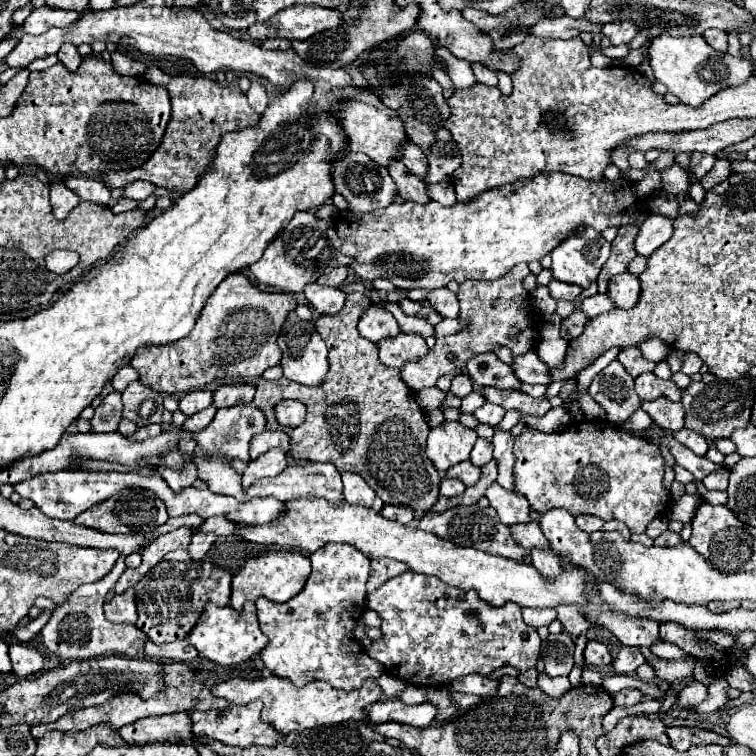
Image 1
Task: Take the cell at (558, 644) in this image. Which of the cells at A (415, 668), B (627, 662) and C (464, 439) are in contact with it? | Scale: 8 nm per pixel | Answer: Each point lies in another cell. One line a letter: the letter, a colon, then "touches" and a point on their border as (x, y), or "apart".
A: touches (540, 648)
B: apart
C: apart

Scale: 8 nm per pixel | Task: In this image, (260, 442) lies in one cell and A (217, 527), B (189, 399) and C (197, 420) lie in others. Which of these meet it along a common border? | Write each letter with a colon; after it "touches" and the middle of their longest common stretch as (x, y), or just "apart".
A: apart
B: apart
C: apart

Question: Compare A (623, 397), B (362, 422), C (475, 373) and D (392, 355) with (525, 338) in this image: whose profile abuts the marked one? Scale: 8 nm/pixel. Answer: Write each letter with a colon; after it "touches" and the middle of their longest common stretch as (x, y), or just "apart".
A: apart
B: touches (405, 382)
C: touches (475, 355)
D: touches (414, 360)

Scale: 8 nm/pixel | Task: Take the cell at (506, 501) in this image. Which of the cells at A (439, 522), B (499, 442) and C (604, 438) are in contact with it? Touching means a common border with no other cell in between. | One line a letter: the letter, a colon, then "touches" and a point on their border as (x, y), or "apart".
A: touches (498, 516)
B: touches (503, 486)
C: touches (523, 496)

